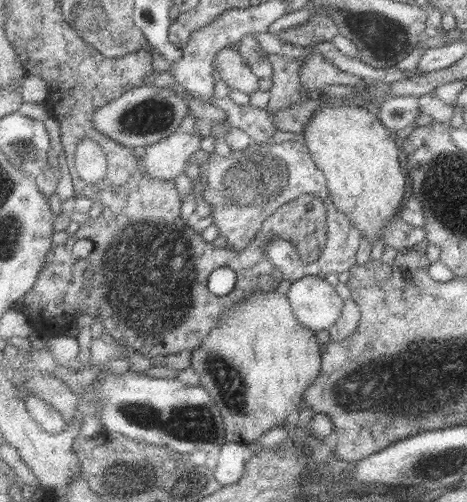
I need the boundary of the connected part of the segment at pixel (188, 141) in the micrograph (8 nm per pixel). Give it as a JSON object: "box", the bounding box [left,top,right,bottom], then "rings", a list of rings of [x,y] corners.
{"box":[141,131,201,180],"rings":[[[180,131],[163,138],[160,142],[143,149],[141,168],[145,174],[170,180],[184,174],[190,165],[191,156],[200,150],[201,135]]]}

